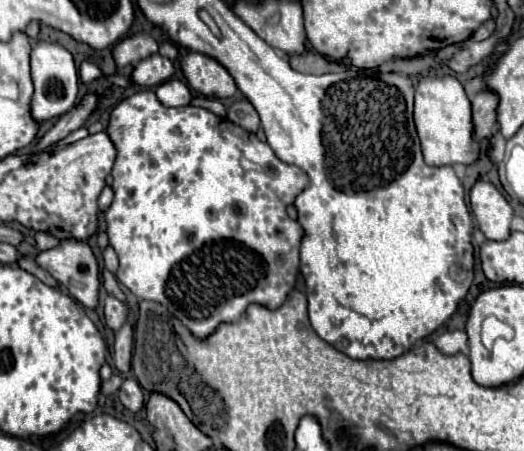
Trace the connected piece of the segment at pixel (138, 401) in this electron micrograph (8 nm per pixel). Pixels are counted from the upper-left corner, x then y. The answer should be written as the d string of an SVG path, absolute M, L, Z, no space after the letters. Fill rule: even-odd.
M126 378L120 386L120 402L132 410L132 412L138 412L144 408L144 394L142 394L142 388L138 386L138 382L134 378Z

